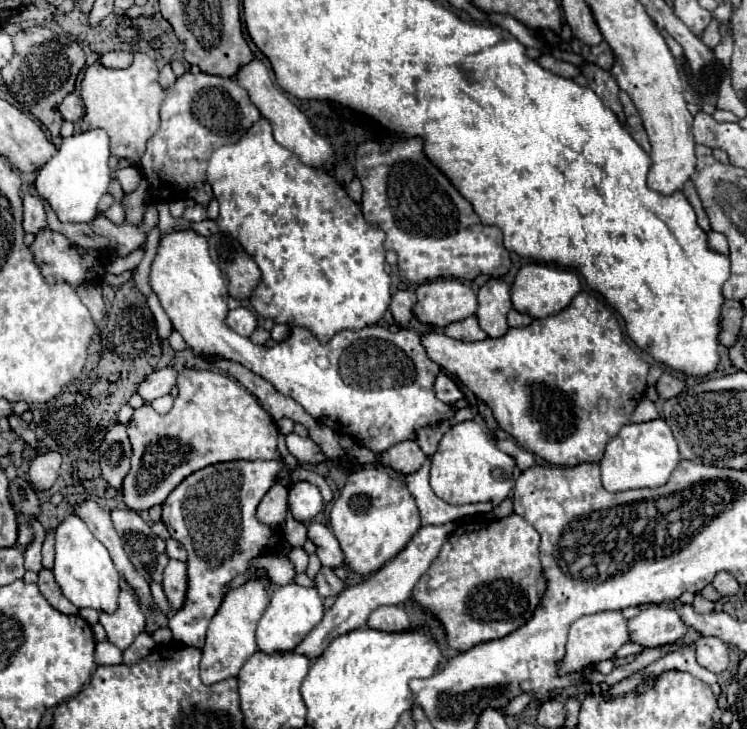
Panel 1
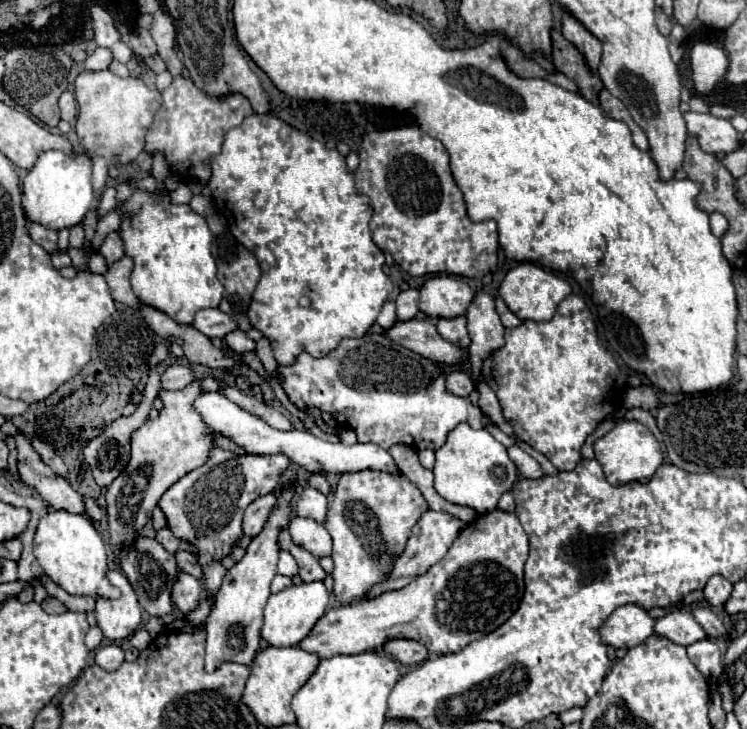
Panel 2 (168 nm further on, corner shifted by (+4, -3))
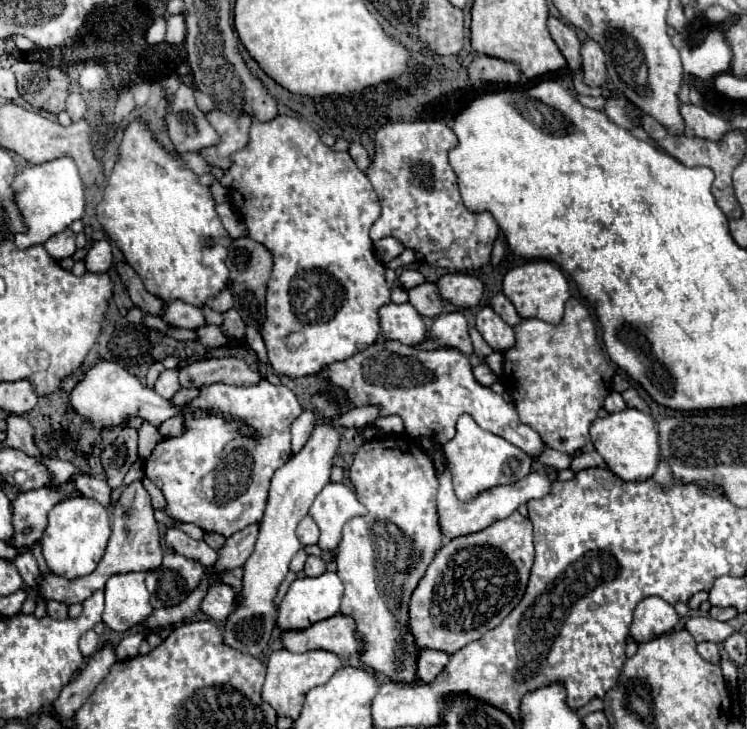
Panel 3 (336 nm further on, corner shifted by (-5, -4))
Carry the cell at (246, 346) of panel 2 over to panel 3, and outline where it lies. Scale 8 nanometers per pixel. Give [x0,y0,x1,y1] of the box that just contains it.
[195,325,229,347]

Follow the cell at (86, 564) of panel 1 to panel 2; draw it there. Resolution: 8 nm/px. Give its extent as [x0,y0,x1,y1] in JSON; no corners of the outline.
[34,510,118,598]

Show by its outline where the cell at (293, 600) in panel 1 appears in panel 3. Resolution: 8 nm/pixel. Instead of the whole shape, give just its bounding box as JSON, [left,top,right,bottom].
[277,573,343,631]

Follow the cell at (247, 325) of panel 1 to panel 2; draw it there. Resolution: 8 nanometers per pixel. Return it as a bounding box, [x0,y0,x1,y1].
[194,310,238,338]

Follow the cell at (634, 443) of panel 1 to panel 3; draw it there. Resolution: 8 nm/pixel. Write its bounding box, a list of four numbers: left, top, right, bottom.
[589,407,659,481]

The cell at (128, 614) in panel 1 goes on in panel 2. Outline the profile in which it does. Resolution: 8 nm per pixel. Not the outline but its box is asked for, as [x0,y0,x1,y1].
[96,572,142,642]

